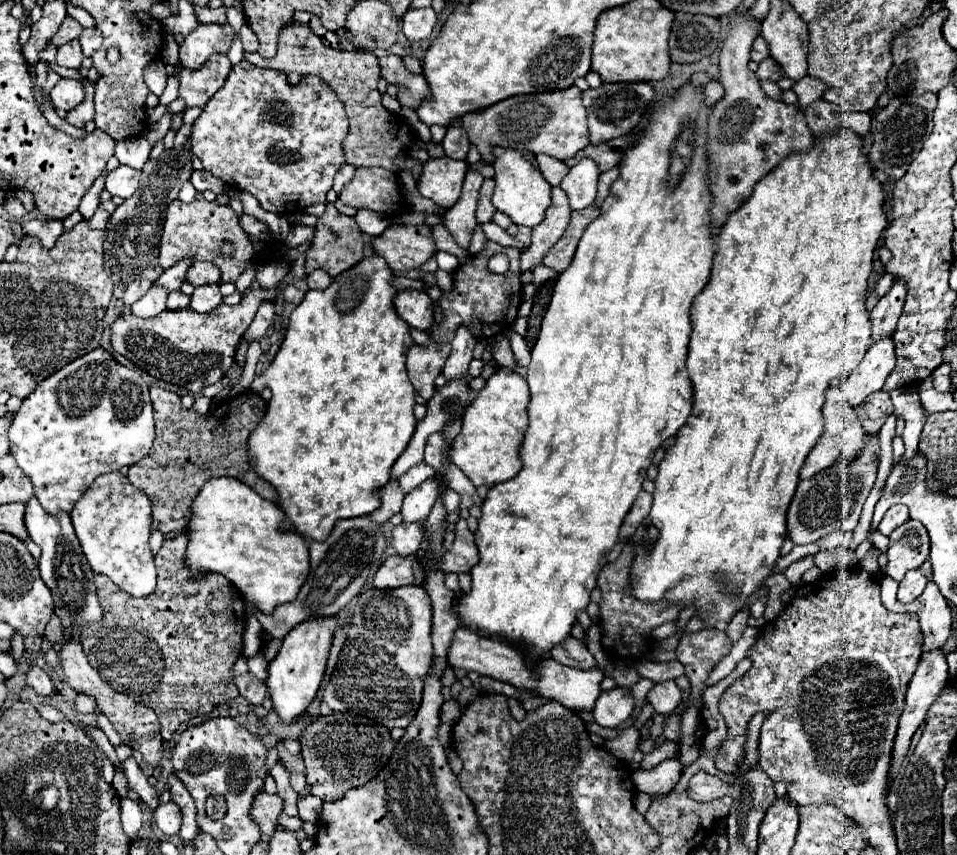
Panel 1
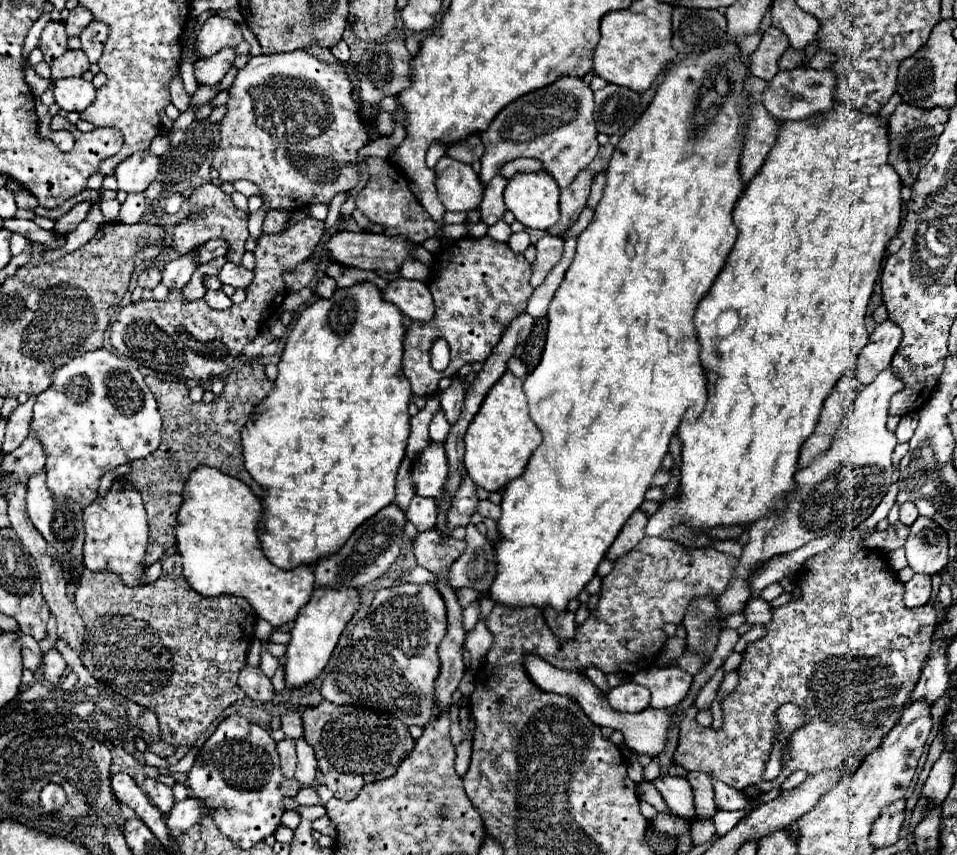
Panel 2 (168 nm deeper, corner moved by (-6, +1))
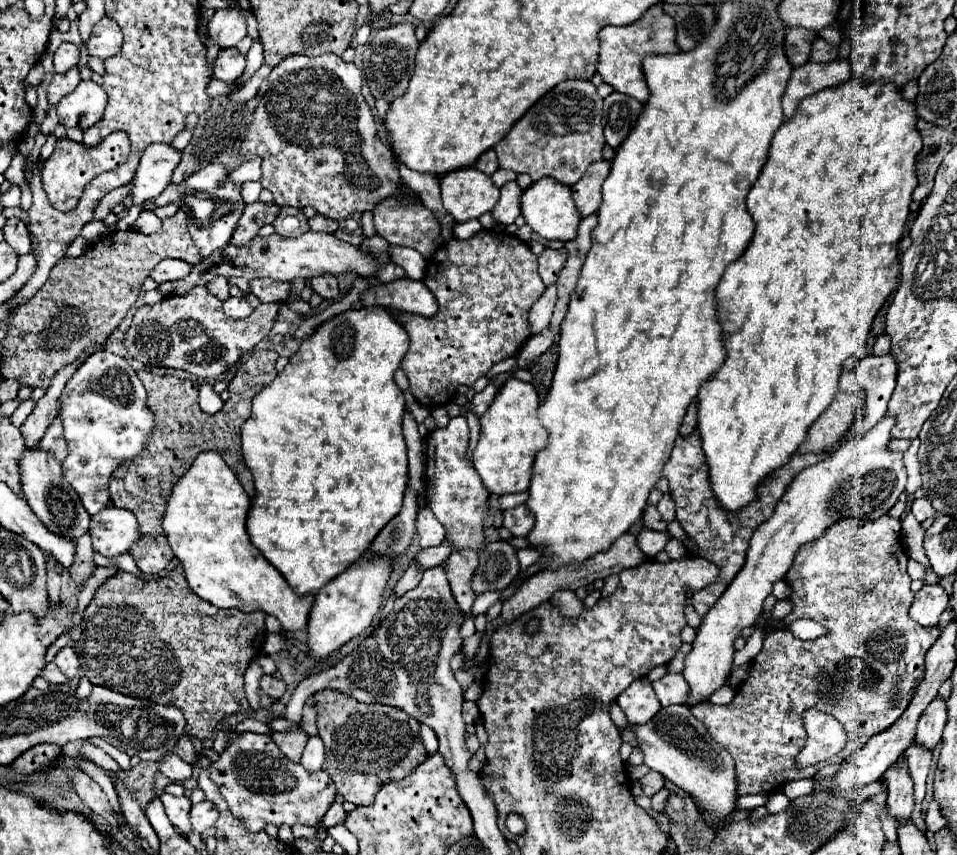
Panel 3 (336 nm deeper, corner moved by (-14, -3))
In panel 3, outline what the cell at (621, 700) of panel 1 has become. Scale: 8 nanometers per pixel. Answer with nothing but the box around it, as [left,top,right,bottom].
[618,679,660,723]

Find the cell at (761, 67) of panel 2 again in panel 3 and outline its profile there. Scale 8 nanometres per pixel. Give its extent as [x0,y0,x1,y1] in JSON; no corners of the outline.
[784,29,816,67]

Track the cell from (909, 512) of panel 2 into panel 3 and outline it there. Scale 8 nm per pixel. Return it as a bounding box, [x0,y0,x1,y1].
[912,497,934,523]

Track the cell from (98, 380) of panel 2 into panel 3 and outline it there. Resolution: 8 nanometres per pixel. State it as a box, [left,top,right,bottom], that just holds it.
[58,349,154,513]

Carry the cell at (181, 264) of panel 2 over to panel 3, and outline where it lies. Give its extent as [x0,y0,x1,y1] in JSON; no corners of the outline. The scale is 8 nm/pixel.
[146,163,244,259]

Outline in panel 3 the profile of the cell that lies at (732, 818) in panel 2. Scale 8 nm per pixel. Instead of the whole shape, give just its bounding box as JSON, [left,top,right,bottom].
[764,793,790,813]

